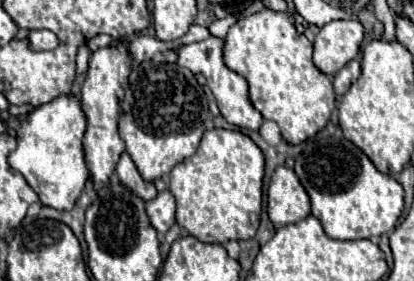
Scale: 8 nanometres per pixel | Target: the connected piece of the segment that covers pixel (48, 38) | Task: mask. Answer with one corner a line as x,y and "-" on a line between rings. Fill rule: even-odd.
33,30
29,34
33,50
49,50
55,48
55,34
51,30

